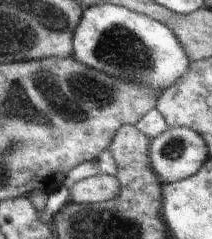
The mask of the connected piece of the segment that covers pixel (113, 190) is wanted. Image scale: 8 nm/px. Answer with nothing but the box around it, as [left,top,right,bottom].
[70,173,120,204]

